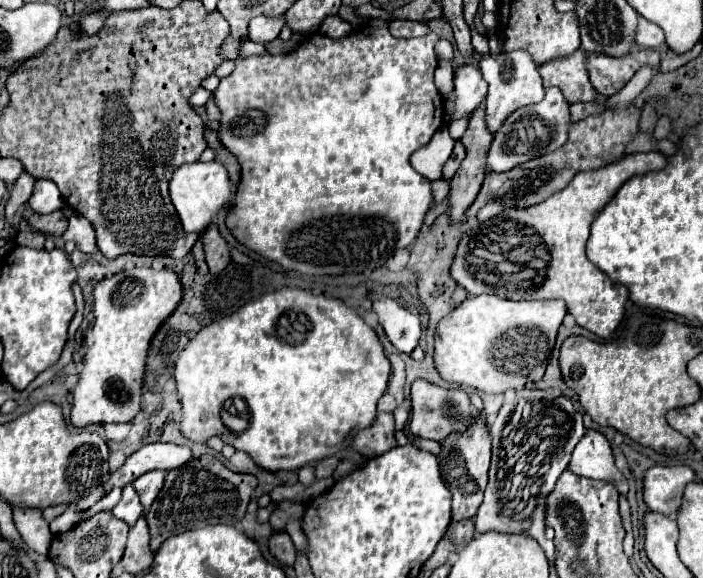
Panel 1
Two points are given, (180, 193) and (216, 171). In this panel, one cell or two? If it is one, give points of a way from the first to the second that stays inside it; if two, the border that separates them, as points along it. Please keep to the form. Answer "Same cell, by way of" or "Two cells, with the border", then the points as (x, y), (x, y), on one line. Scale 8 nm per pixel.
Same cell, by way of (200, 173)

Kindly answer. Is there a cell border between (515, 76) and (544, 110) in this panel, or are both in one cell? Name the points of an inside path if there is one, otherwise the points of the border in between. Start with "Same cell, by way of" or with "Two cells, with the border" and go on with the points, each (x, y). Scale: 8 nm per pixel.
Two cells, with the border (493, 134), (499, 130), (503, 121), (506, 121), (511, 113), (514, 113), (521, 107), (536, 105), (539, 101), (542, 101), (546, 88)

